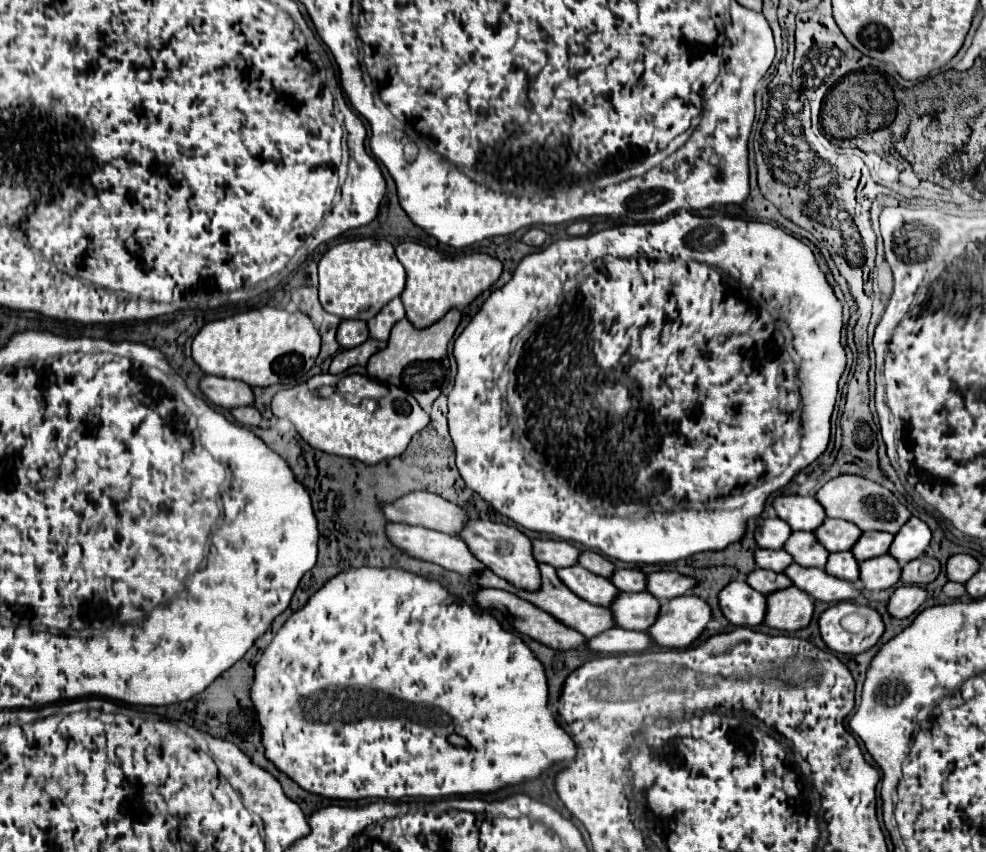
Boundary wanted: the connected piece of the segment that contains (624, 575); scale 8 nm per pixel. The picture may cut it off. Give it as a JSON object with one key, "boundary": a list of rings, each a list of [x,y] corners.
{"boundary":[[[617,568],[609,582],[619,588],[621,592],[643,592],[645,590],[645,574],[639,570],[625,570],[625,568]]]}

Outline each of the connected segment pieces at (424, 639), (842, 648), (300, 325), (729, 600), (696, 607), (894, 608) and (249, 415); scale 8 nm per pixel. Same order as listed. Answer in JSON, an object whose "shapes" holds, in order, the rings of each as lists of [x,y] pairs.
{"shapes":[[[[355,568],[355,570],[345,570],[341,574],[337,574],[335,578],[331,578],[319,592],[315,592],[309,602],[305,604],[305,608],[297,610],[285,624],[283,628],[277,632],[277,636],[273,638],[273,642],[267,646],[267,650],[263,652],[261,660],[255,666],[255,688],[251,692],[253,704],[259,710],[259,722],[263,728],[263,744],[265,744],[265,754],[267,758],[285,774],[291,776],[291,780],[295,780],[301,788],[311,790],[315,794],[323,794],[325,790],[331,790],[329,798],[343,798],[343,800],[361,800],[361,798],[383,798],[383,800],[401,800],[403,796],[411,796],[411,798],[447,798],[447,796],[465,796],[465,794],[485,794],[485,792],[495,792],[501,786],[507,784],[519,784],[523,780],[531,780],[537,778],[543,770],[547,770],[549,766],[553,766],[555,762],[561,762],[569,756],[575,756],[575,744],[569,738],[569,734],[557,724],[555,716],[547,710],[547,680],[545,680],[545,668],[541,668],[541,662],[535,660],[533,652],[529,652],[529,648],[523,644],[523,640],[515,634],[505,632],[499,622],[487,614],[487,612],[479,612],[475,610],[475,606],[465,604],[465,602],[457,602],[453,600],[453,596],[439,584],[421,576],[415,576],[411,572],[405,572],[401,568]]],[[[853,602],[833,604],[819,616],[819,632],[821,632],[823,642],[831,650],[841,652],[841,654],[861,654],[861,652],[869,650],[881,638],[883,630],[885,630],[885,626],[881,622],[881,616],[873,608],[859,606]]],[[[263,306],[223,320],[207,322],[193,340],[191,356],[205,372],[221,378],[237,378],[249,386],[281,384],[285,388],[305,382],[319,354],[321,336],[307,316],[287,316],[287,310]]],[[[733,580],[719,592],[719,606],[733,626],[757,626],[765,616],[765,596],[743,580]]],[[[685,594],[661,604],[659,616],[655,624],[647,628],[647,634],[663,648],[687,648],[701,636],[709,620],[711,610],[707,602]]],[[[899,586],[887,602],[887,612],[893,618],[907,618],[925,602],[925,598],[927,592],[919,586]]],[[[239,406],[239,408],[233,408],[231,410],[233,418],[239,422],[239,424],[249,424],[249,426],[259,426],[261,422],[261,414],[257,412],[257,408],[253,406]]]]}

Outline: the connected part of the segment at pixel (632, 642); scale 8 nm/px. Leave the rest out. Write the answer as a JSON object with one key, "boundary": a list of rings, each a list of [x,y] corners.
{"boundary":[[[609,628],[599,636],[587,640],[587,648],[603,654],[629,654],[629,652],[643,652],[653,644],[653,640],[645,632],[635,630],[621,630]]]}

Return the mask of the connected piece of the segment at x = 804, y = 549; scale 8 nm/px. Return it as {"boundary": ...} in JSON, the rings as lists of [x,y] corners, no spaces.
{"boundary":[[[793,532],[785,542],[783,550],[789,552],[799,566],[813,568],[825,568],[825,560],[829,556],[825,548],[817,544],[817,538],[813,538],[813,532]]]}

